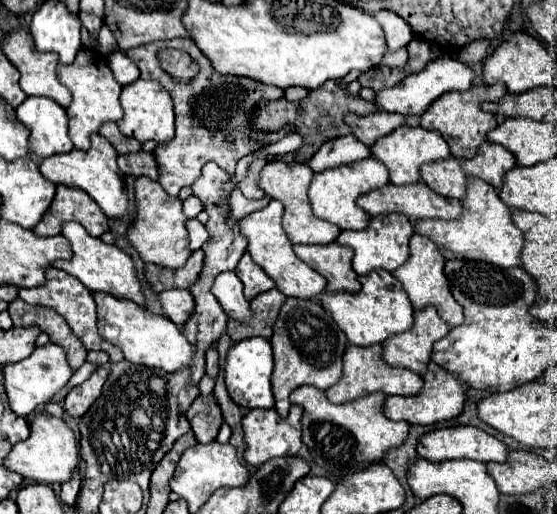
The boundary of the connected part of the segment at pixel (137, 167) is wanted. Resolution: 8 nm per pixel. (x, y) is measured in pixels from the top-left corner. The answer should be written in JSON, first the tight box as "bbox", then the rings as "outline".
{"bbox":[118,151,160,181],"outline":[[[138,151],[138,153],[132,153],[132,155],[120,155],[118,167],[124,175],[134,175],[134,177],[146,175],[154,181],[160,177],[160,167],[158,167],[156,155],[146,153],[146,151]]]}

